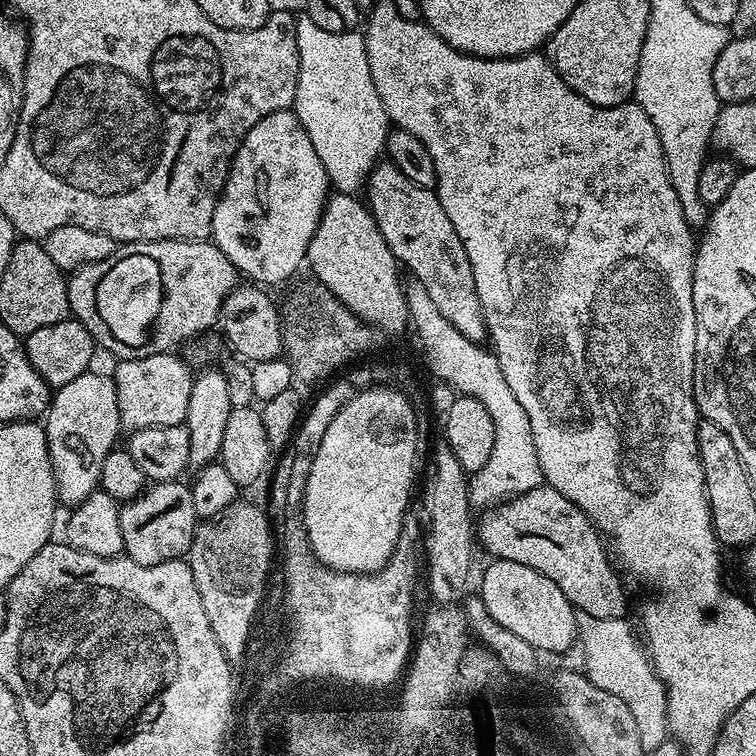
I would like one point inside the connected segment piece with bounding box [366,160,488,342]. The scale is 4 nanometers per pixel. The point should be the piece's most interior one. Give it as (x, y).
(410, 217)

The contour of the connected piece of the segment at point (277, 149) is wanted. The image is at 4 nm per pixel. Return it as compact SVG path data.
M275 111L251 128L236 151L227 182L216 200L212 242L219 246L241 275L247 275L247 279L262 286L280 284L307 259L310 238L317 230L329 194L330 185L325 167L319 161L313 143L295 111Z

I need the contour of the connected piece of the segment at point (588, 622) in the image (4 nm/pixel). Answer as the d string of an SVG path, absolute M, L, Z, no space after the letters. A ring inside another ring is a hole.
M576 611L575 614L578 642L582 644L585 656L582 662L585 675L594 682L594 686L617 695L629 707L638 738L645 753L649 754L668 738L668 695L648 657L647 649L626 621L623 617L602 619L586 611Z

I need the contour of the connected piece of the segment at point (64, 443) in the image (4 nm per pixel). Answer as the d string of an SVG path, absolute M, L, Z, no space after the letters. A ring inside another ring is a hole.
M96 371L84 372L74 382L55 389L42 420L56 479L56 498L61 505L78 505L97 491L102 462L106 462L106 454L117 447L116 439L122 435L116 381Z

